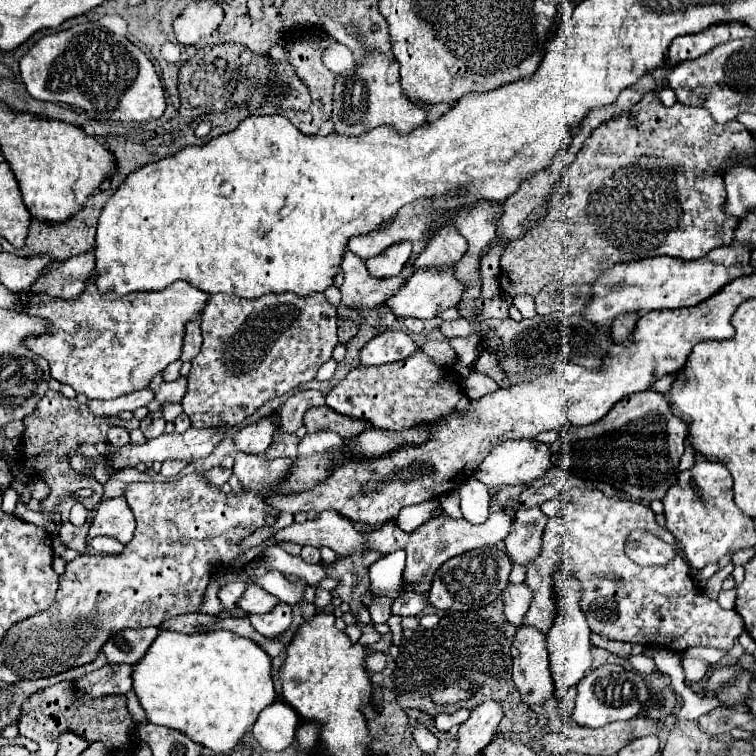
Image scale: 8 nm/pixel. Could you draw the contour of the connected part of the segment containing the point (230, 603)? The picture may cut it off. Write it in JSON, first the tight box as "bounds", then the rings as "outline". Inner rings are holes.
{"bounds":[218,582,246,612],"outline":[[[232,582],[232,584],[222,586],[220,592],[218,592],[218,598],[224,606],[224,612],[230,612],[230,610],[238,608],[238,602],[240,602],[244,592],[246,592],[246,582]]]}

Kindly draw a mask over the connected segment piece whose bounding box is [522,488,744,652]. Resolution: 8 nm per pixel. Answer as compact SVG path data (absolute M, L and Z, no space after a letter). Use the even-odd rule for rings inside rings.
M572 488L570 492L562 492L560 500L564 506L560 508L560 512L554 518L548 520L548 524L544 528L544 536L542 536L542 552L540 552L538 560L534 560L534 564L526 572L526 584L530 586L534 598L532 598L532 604L526 612L522 624L534 626L544 634L550 630L550 624L556 616L554 592L552 592L552 572L558 562L566 564L566 560L570 560L570 564L574 564L574 572L580 578L582 588L584 588L582 610L586 614L586 620L588 620L592 632L604 634L612 640L638 642L644 646L662 646L662 648L668 648L674 652L682 652L690 646L708 646L708 648L718 648L718 650L726 650L726 652L732 650L736 638L744 632L742 618L738 616L738 612L722 610L718 606L718 602L706 598L706 594L702 590L698 590L698 586L694 584L690 566L680 556L674 558L672 562L668 562L666 566L638 566L638 564L630 562L630 558L626 556L624 548L626 548L626 540L632 530L648 530L654 536L658 536L660 540L674 544L674 536L666 528L656 524L654 512L648 506L644 506L640 502L632 502L632 500L608 498L600 490L582 490L582 488Z

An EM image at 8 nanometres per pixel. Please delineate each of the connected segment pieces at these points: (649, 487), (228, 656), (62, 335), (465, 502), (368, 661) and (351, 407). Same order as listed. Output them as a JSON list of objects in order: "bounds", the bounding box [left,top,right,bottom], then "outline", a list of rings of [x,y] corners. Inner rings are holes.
[{"bounds":[550,388,688,502],"outline":[[[648,388],[644,392],[636,392],[622,398],[610,408],[610,412],[602,420],[594,424],[560,428],[556,442],[550,444],[550,462],[552,466],[558,466],[568,474],[582,476],[598,484],[610,484],[616,490],[626,492],[634,500],[644,500],[644,502],[662,500],[668,488],[678,480],[678,464],[684,452],[686,438],[688,438],[688,424],[672,414],[664,394],[656,392],[654,388]]]},{"bounds":[132,630,276,754],"outline":[[[214,630],[206,634],[178,634],[160,632],[144,660],[134,666],[132,680],[148,722],[186,732],[204,748],[228,754],[234,750],[244,734],[254,726],[256,716],[276,702],[276,690],[270,676],[270,656],[250,638],[242,638],[230,630]]]},{"bounds":[26,280,208,400],"outline":[[[88,280],[86,292],[74,300],[52,298],[46,294],[32,294],[26,314],[42,316],[52,322],[52,330],[38,338],[28,338],[26,346],[50,364],[50,374],[62,384],[70,384],[78,394],[86,394],[88,398],[114,400],[126,392],[148,386],[150,380],[162,372],[170,362],[178,360],[182,354],[184,330],[190,320],[202,316],[208,304],[208,294],[194,288],[190,282],[174,282],[170,288],[162,292],[136,292],[134,296],[124,296],[122,300],[114,300],[114,296],[102,296],[94,288],[94,280]]]},{"bounds":[458,477,491,524],"outline":[[[470,477],[459,487],[458,493],[463,518],[472,524],[485,522],[490,515],[491,494],[488,487]]]},{"bounds":[364,652,388,674],"outline":[[[366,652],[364,668],[366,668],[366,672],[376,672],[376,674],[380,674],[380,672],[384,672],[386,662],[388,662],[388,658],[386,658],[384,652]]]},{"bounds":[326,350,462,430],"outline":[[[418,350],[410,360],[398,364],[382,364],[382,366],[358,366],[354,368],[338,386],[334,386],[326,396],[326,406],[332,410],[362,418],[376,428],[382,430],[406,430],[416,426],[418,422],[434,422],[444,418],[454,410],[462,396],[458,386],[458,376],[452,370],[440,368]]]}]

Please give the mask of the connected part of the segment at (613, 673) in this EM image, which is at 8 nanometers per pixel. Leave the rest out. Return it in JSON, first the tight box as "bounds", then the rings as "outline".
{"bounds":[574,664,650,728],"outline":[[[624,664],[598,666],[596,670],[588,672],[578,682],[576,690],[578,690],[578,694],[576,694],[576,706],[574,706],[574,722],[580,726],[590,726],[590,728],[606,726],[616,720],[636,718],[644,710],[644,706],[650,698],[650,688],[644,680],[644,674],[640,674],[632,668],[626,670]]]}

